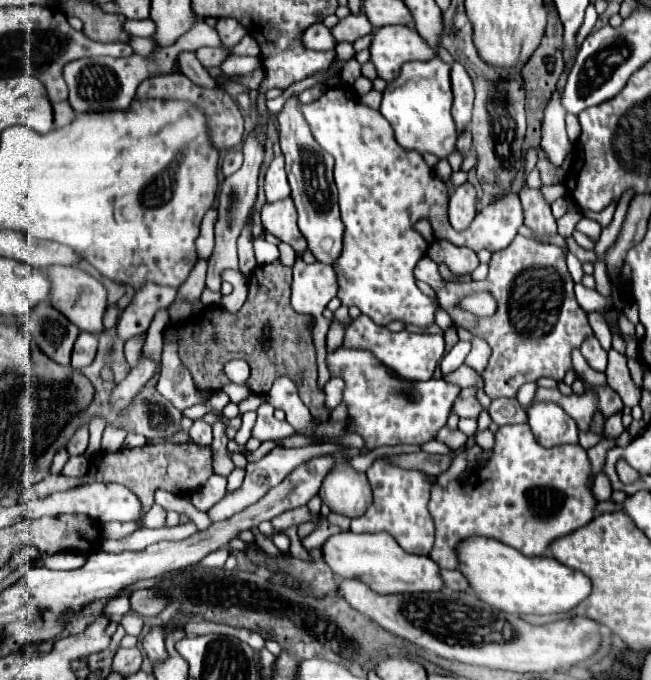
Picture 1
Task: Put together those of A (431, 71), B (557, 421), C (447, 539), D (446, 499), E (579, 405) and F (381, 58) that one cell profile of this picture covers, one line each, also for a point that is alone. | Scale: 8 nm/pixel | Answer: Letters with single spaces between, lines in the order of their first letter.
A
B
C D
E
F

